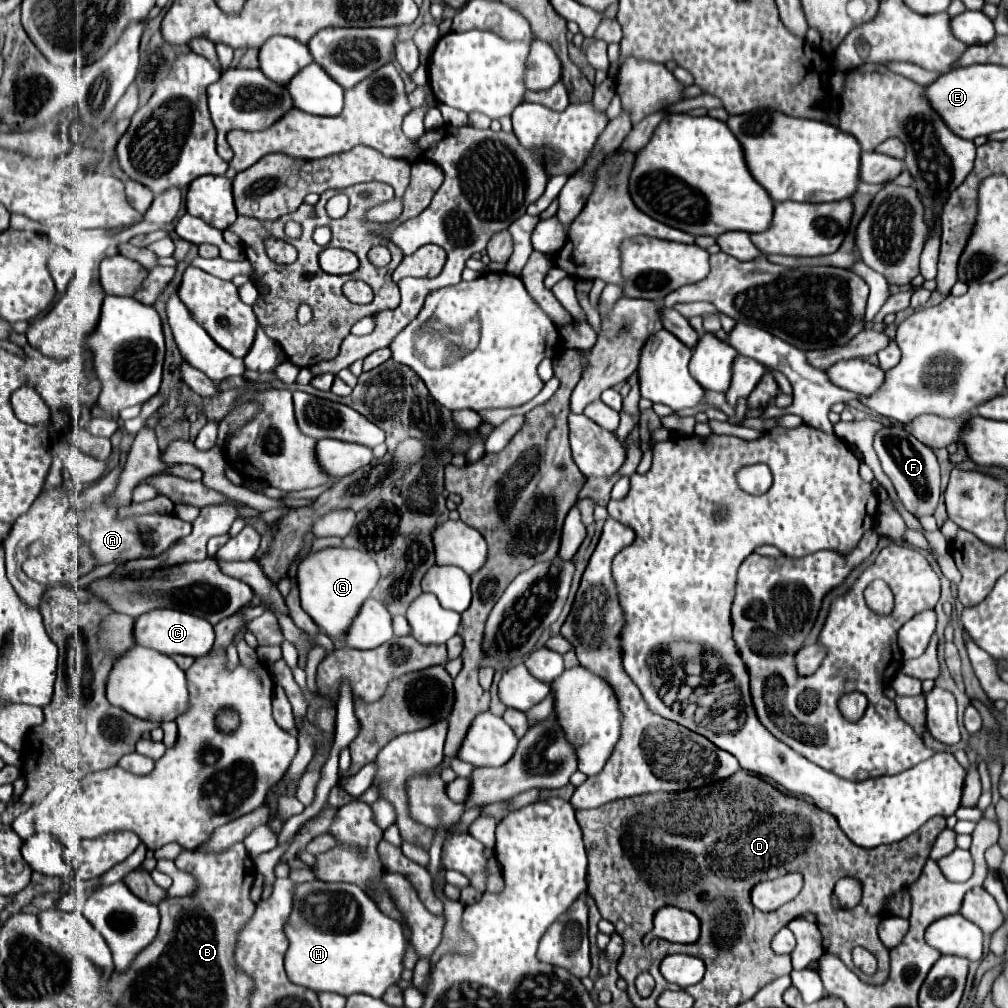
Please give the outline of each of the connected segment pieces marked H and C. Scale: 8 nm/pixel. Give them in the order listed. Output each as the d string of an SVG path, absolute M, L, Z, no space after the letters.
M302 882L296 884L292 916L288 916L288 924L284 926L288 936L288 952L284 958L288 978L298 984L306 986L314 992L336 992L340 996L350 994L368 994L372 998L382 998L388 986L396 984L402 974L402 956L406 950L406 938L402 934L400 922L388 918L378 910L378 906L366 896L362 888L356 884L346 882Z
M158 608L152 612L144 612L144 616L136 618L136 626L132 628L132 636L136 636L136 644L158 650L162 654L184 654L184 656L204 656L210 652L214 644L214 628L208 620L192 616L188 612L180 610L168 610L168 608Z

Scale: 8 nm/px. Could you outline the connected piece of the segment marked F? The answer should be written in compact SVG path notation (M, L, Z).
M888 426L874 434L874 450L882 462L884 474L892 480L902 506L916 518L932 516L940 500L940 468L932 448L924 446L902 428Z

